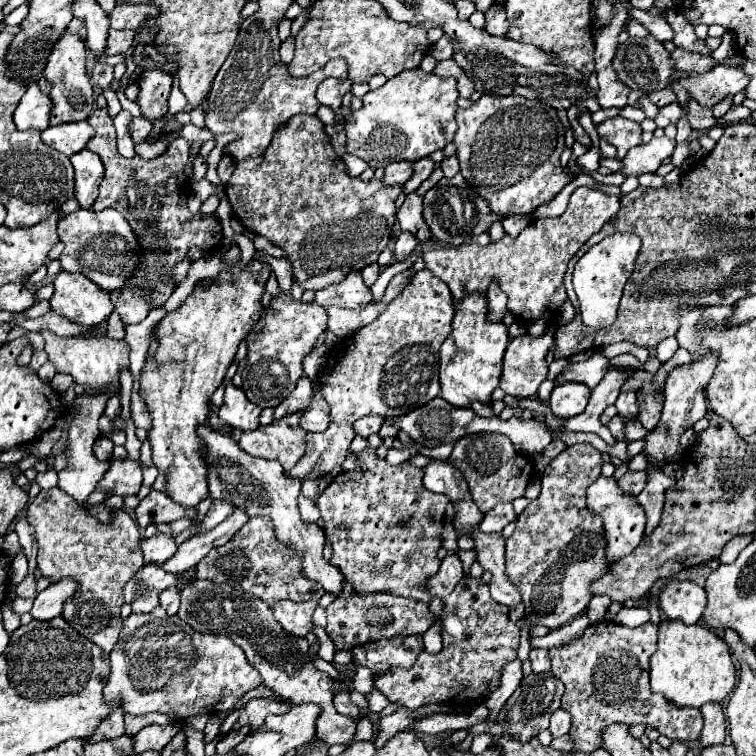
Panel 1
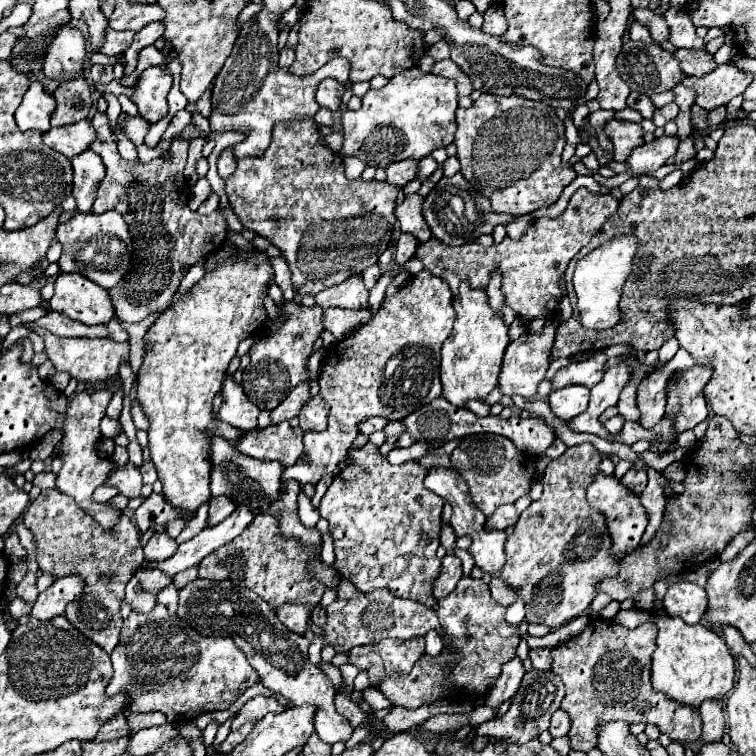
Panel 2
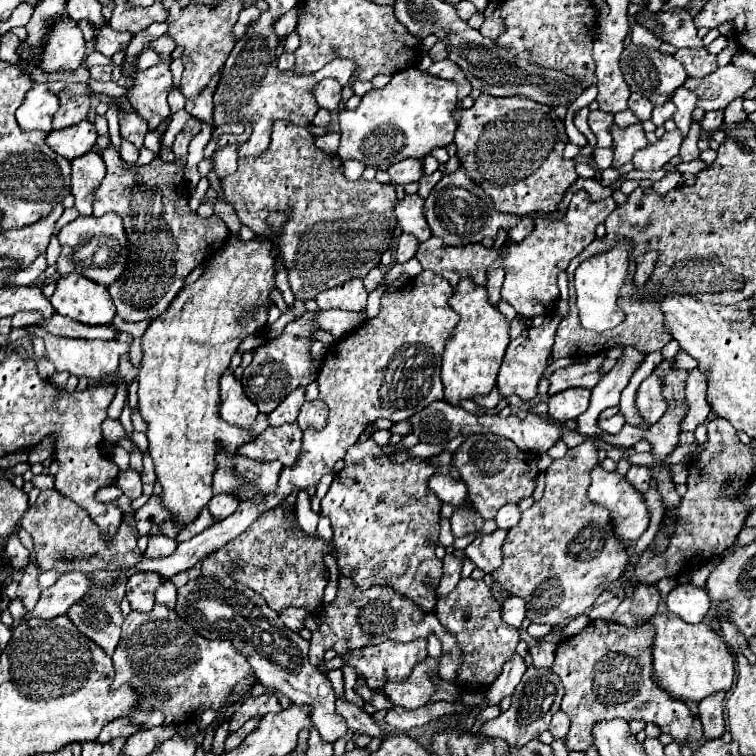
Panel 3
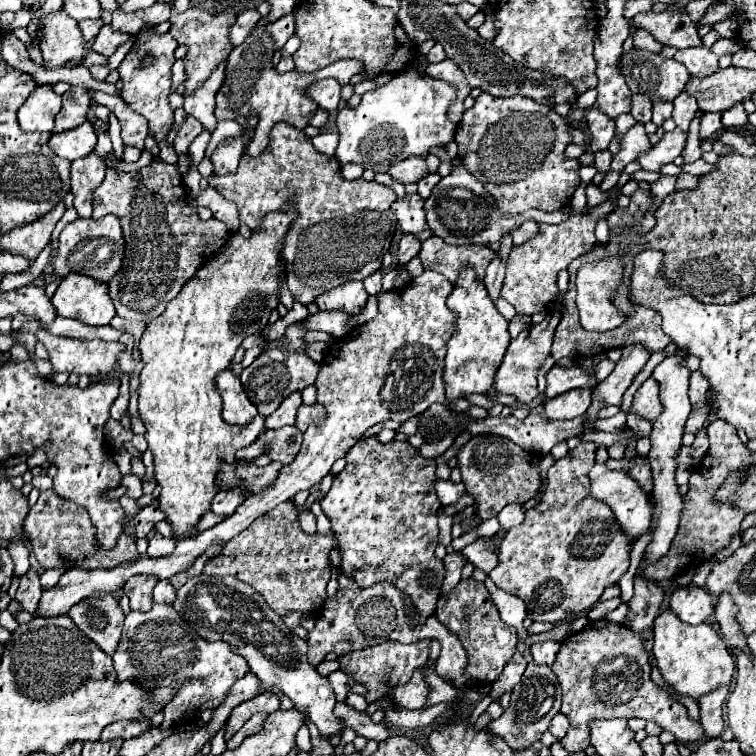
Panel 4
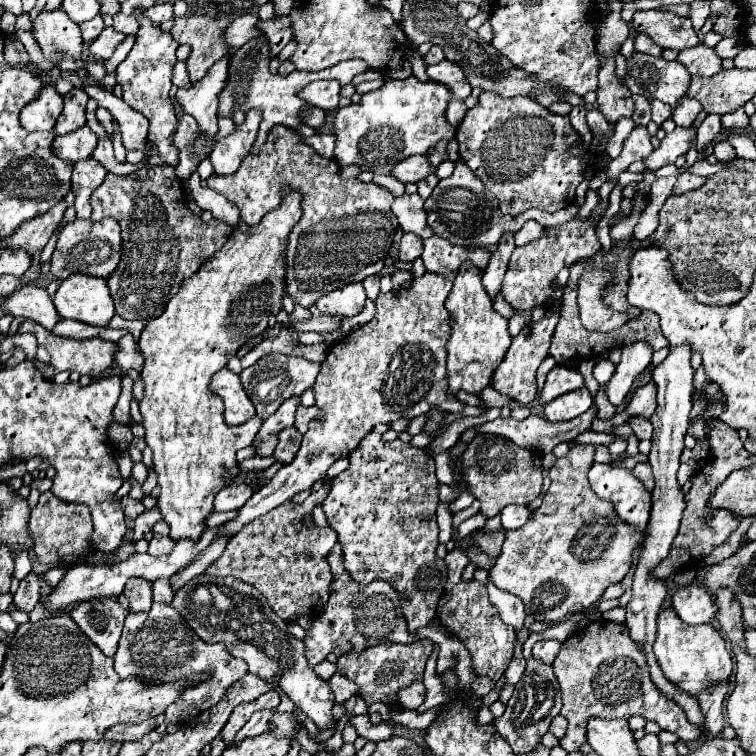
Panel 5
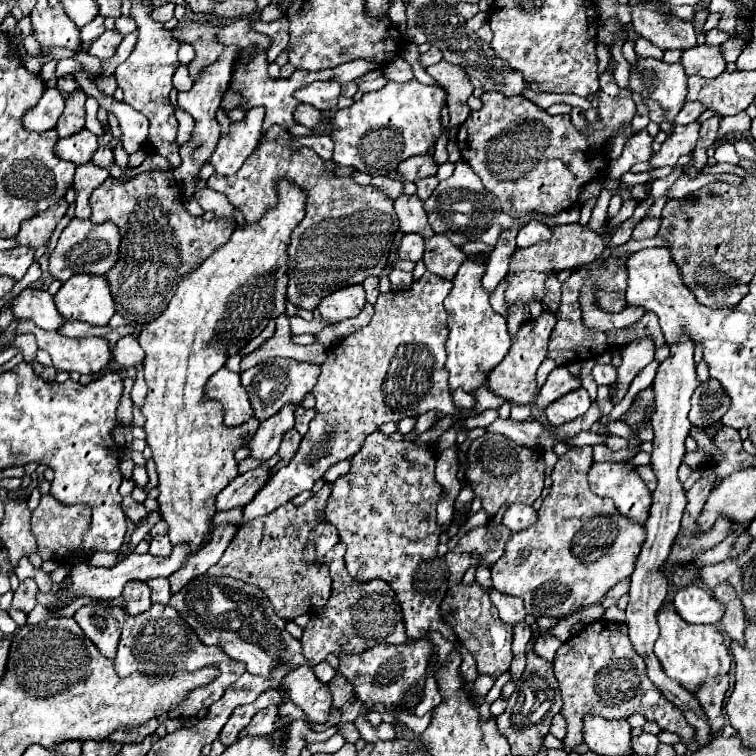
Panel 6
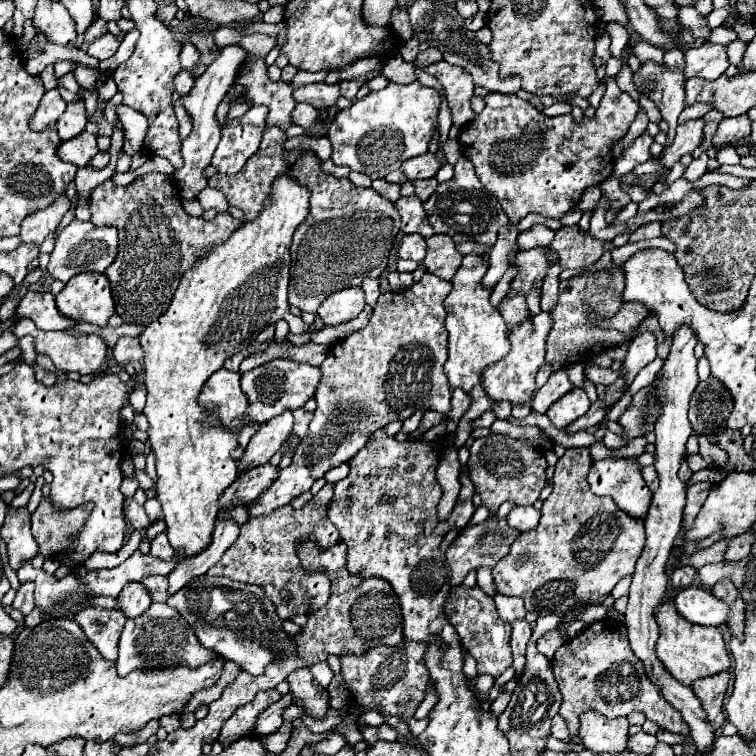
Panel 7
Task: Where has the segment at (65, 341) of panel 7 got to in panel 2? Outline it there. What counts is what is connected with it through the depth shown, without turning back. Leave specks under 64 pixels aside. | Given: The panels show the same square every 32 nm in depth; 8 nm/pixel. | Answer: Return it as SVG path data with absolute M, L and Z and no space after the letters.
M50 332L42 334L46 342L46 354L58 372L68 372L78 382L90 386L102 386L116 380L118 368L128 364L128 342L114 342L110 338L60 338Z

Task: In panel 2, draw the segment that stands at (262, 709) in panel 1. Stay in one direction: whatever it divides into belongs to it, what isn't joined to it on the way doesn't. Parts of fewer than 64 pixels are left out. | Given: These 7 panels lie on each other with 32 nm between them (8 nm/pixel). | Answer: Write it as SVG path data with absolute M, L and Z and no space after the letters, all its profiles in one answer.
M258 696L248 700L242 710L238 712L238 716L232 722L232 730L238 730L238 726L246 724L246 722L260 722L268 712L284 712L286 706L282 706L274 696L266 698L266 696Z

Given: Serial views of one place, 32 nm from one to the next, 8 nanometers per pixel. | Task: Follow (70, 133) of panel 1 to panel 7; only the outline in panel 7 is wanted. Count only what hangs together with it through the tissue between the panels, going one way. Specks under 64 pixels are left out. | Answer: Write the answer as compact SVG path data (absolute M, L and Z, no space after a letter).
M86 130L70 140L60 142L60 146L58 146L58 156L64 162L72 162L76 166L86 166L96 152L98 152L96 136Z

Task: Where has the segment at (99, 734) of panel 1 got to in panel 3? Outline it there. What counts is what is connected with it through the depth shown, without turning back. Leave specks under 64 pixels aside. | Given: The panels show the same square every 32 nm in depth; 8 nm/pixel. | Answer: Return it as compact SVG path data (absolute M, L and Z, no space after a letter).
M116 718L116 720L112 720L110 724L106 724L106 726L102 728L98 740L100 740L100 742L108 742L108 740L118 738L118 736L128 738L128 736L132 736L134 732L138 732L138 728L132 726L132 724L128 722L128 718Z

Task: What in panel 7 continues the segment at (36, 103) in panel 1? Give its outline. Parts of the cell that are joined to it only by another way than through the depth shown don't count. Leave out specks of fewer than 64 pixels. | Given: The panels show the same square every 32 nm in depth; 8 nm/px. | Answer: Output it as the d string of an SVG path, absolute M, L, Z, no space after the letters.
M54 88L54 90L48 90L48 92L42 96L42 100L40 100L40 104L38 104L38 108L36 108L36 112L34 112L34 114L30 116L30 120L28 120L30 128L32 128L32 130L44 130L44 128L48 128L50 124L54 124L54 122L62 116L64 108L66 108L66 102L62 100L60 92L58 92L56 88Z

